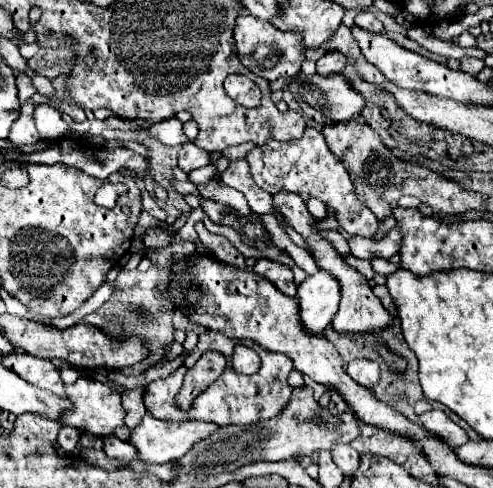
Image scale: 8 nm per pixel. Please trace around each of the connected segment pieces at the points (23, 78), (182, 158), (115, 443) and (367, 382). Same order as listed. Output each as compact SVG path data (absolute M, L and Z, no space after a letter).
M18 74L18 76L16 76L16 84L18 84L18 96L20 96L20 102L26 102L26 100L30 100L30 98L36 94L36 88L34 88L30 76Z
M194 142L182 144L182 148L180 148L180 152L178 152L178 166L180 166L184 172L202 168L202 166L206 166L206 164L210 164L210 152L198 148Z
M114 434L104 438L104 452L110 454L112 458L120 458L120 460L136 460L136 450L130 448L128 442L118 440Z
M352 360L348 366L346 366L346 372L362 386L366 388L374 388L378 384L378 378L380 378L380 372L378 372L378 364L372 362L372 360Z

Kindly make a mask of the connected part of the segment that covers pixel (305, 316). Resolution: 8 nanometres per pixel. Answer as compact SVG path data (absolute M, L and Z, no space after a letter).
M326 272L308 276L298 286L298 316L308 334L322 334L340 302L340 284Z

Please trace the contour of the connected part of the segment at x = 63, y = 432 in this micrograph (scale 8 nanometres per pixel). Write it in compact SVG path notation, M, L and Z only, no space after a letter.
M62 426L60 432L58 432L58 446L64 450L64 452L72 452L76 450L76 444L80 440L80 430L72 428L72 426Z

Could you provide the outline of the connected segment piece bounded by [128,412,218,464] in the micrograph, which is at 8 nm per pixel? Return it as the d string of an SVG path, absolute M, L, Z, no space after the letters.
M146 412L142 422L132 430L130 444L138 450L138 458L152 464L164 464L168 460L182 458L196 442L204 440L204 436L210 436L218 426L210 422L198 422L198 420L184 420L184 422L160 422L150 412Z

